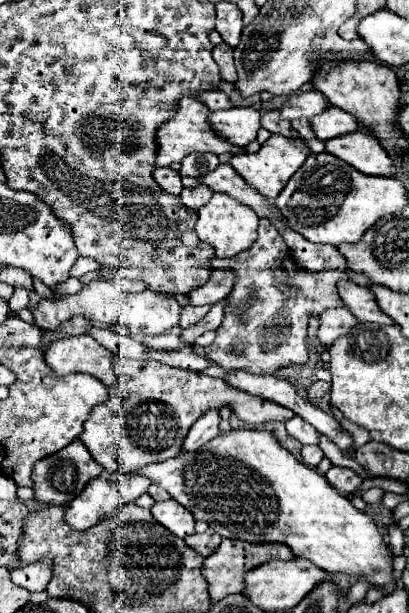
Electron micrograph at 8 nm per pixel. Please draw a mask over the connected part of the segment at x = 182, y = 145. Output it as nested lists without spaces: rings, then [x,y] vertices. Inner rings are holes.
[[[183,96],[179,100],[179,110],[177,116],[171,116],[161,128],[157,128],[157,168],[159,166],[169,166],[171,162],[181,162],[183,156],[191,152],[213,152],[213,154],[223,154],[223,152],[233,152],[233,154],[243,154],[241,148],[229,144],[227,140],[219,138],[207,124],[209,108],[201,104],[193,96]]]

